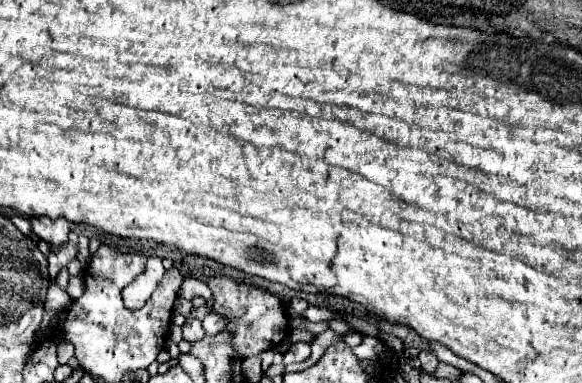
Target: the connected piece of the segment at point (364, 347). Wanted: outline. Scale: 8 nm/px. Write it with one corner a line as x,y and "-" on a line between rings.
365,335
360,345
352,348
352,352
359,359
376,360
378,356
386,351
387,347
379,339

